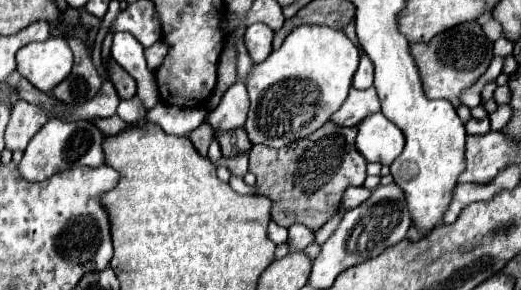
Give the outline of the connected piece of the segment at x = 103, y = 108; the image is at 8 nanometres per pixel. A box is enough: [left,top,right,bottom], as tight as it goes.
[67,79,121,121]

